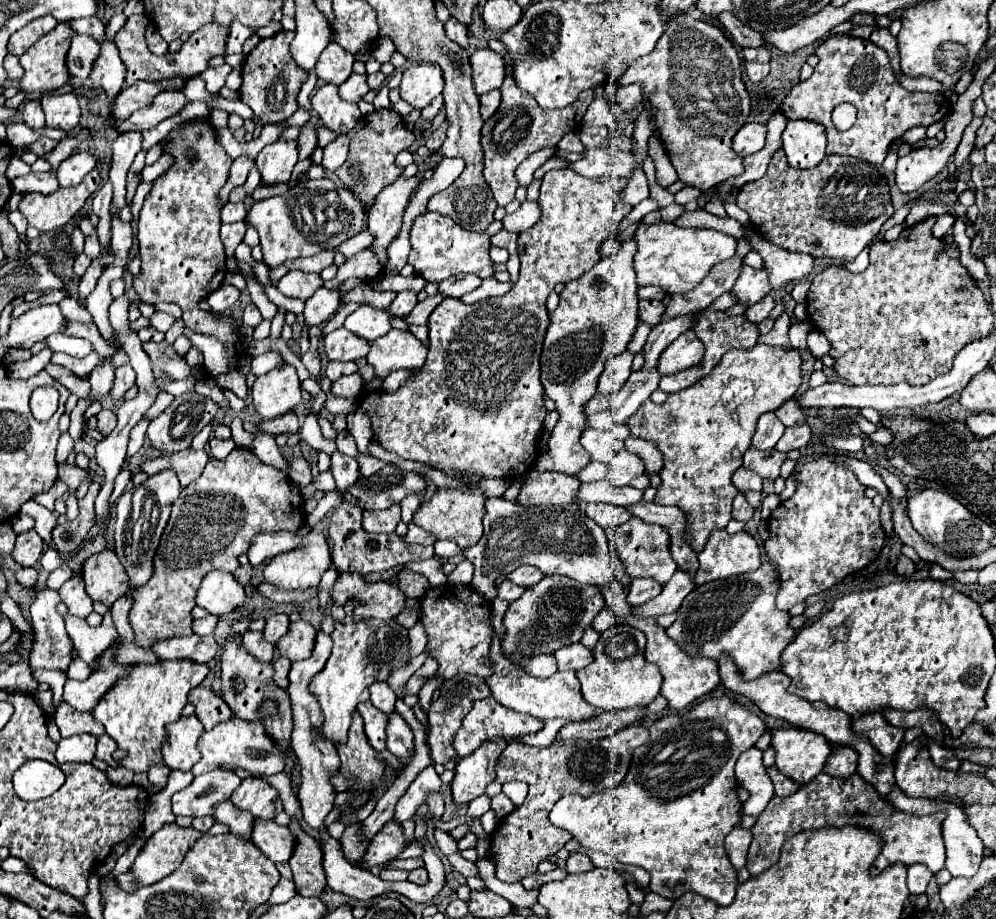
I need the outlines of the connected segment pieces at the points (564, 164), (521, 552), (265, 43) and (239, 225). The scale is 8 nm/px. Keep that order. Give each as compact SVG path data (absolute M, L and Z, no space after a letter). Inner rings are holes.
M559 156L551 158L536 170L536 172L534 173L534 178L542 179L544 175L550 170L568 168L568 164L569 161L565 158Z
M494 496L488 498L484 506L484 534L478 544L466 548L462 556L476 568L470 586L486 600L496 598L496 578L502 578L524 564L536 566L542 574L562 574L592 586L604 586L614 578L608 554L610 540L606 532L574 502L564 504L562 508L534 508L522 506L516 500L506 500L504 496Z
M280 32L272 38L262 40L244 60L242 66L242 86L240 86L240 100L244 104L248 104L254 110L256 120L256 130L254 134L260 132L260 126L266 122L280 122L284 118L290 118L296 112L296 96L302 88L302 84L308 80L308 74L302 72L302 68L298 68L294 64L294 60L290 60L290 40L294 38L292 32Z
M234 222L234 224L222 224L220 238L224 242L226 254L226 267L229 272L239 272L239 267L234 262L234 250L236 246L244 240L246 234L246 224L244 222Z

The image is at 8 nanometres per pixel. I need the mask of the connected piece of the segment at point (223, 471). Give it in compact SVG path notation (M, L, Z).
M234 448L224 460L210 458L202 476L190 486L182 488L180 496L172 504L170 520L164 528L160 546L154 554L154 576L144 586L136 586L128 592L128 596L132 598L128 620L134 632L136 646L150 650L160 640L176 636L192 636L194 634L192 608L196 606L196 592L204 576L212 570L234 572L238 568L238 556L250 550L250 542L256 534L296 530L302 526L302 522L304 522L304 498L300 490L294 488L292 480L286 478L278 468L264 464L250 448Z

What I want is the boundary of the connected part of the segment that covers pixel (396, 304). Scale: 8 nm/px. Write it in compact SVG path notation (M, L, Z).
M400 292L394 300L392 300L392 304L390 304L390 312L394 314L394 316L406 316L414 306L416 306L416 292Z

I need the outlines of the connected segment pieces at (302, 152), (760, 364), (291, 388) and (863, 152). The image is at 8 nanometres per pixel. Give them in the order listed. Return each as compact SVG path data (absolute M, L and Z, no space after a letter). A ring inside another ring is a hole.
M308 122L300 128L300 136L298 136L299 160L309 158L318 145L318 134L316 128Z
M758 342L750 350L730 350L698 384L670 394L664 404L648 400L630 416L632 436L656 442L664 454L662 486L654 502L680 506L686 512L686 540L694 552L702 552L710 534L724 530L732 520L732 500L738 490L730 478L742 466L744 452L752 446L758 418L798 392L802 382L800 366L802 358L796 348Z
M280 364L268 374L258 376L252 386L252 406L264 420L292 412L300 400L300 380L290 364Z
M850 34L830 36L816 50L820 62L814 68L814 74L796 84L780 110L790 118L802 118L818 122L826 128L828 134L828 154L854 156L874 166L880 166L886 158L888 146L896 142L912 126L930 126L944 120L950 114L952 102L946 94L926 94L926 92L908 92L904 90L890 68L890 60L882 48L870 40L854 38ZM850 102L858 110L858 120L848 132L838 132L832 124L832 110L836 104Z

